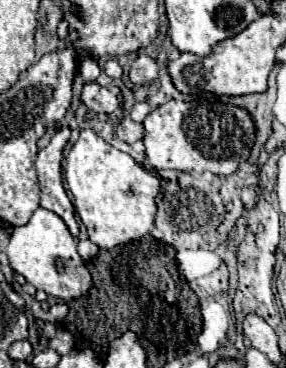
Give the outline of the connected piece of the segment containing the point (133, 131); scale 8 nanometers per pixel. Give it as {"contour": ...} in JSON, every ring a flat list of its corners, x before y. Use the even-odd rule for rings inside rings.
{"contour":[[129,116,119,122,119,126,117,126,115,132,117,132,117,136,119,136,123,142,127,142,127,144,133,144,133,142,137,142,137,140,143,140,143,136,145,136,143,124,133,122]]}

